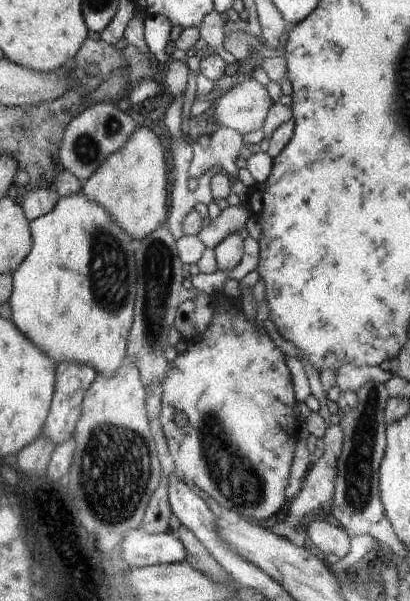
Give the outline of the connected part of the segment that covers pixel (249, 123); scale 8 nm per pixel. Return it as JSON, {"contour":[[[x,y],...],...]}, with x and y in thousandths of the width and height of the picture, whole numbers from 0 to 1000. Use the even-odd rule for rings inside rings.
{"contour":[[[617,128],[554,151],[524,171],[527,203],[595,225],[644,208],[666,168],[649,146]]]}

